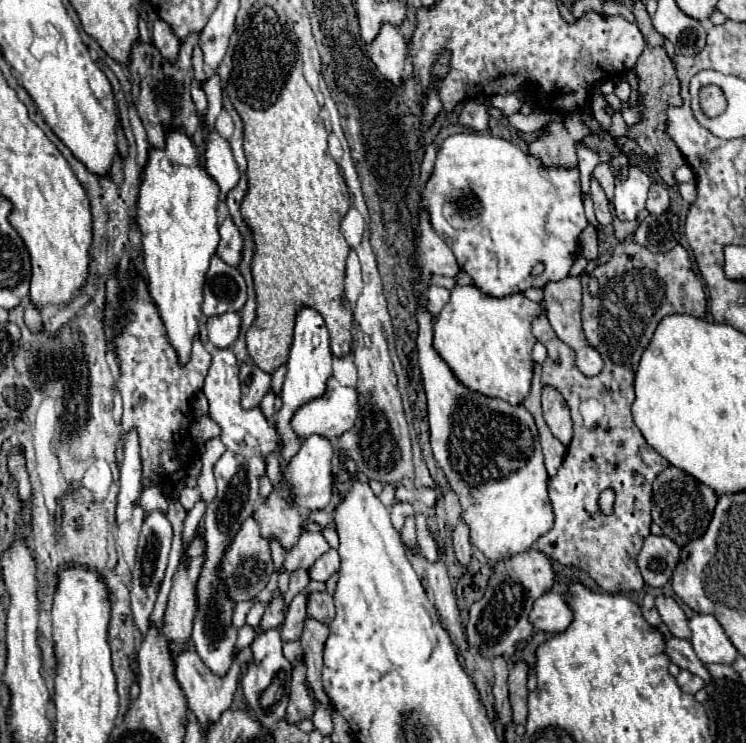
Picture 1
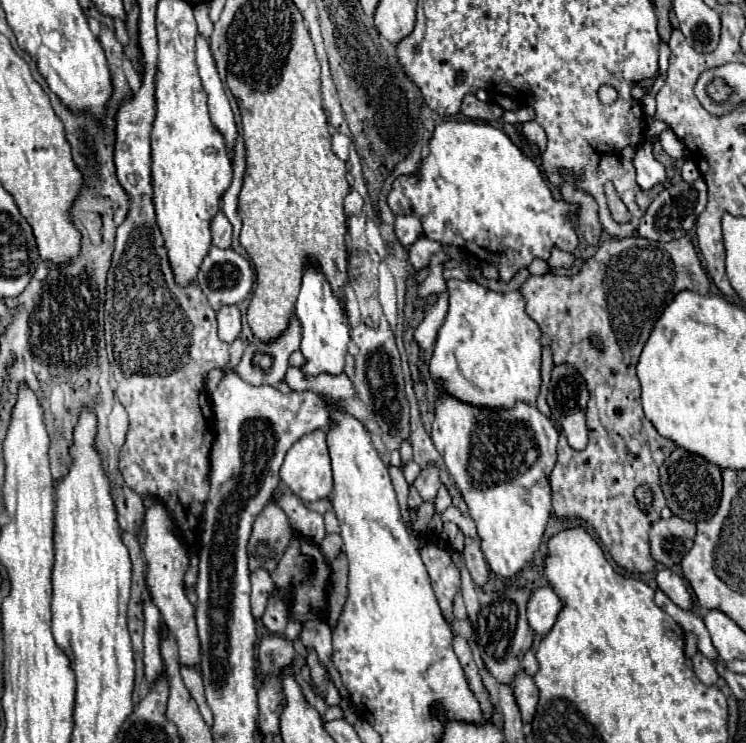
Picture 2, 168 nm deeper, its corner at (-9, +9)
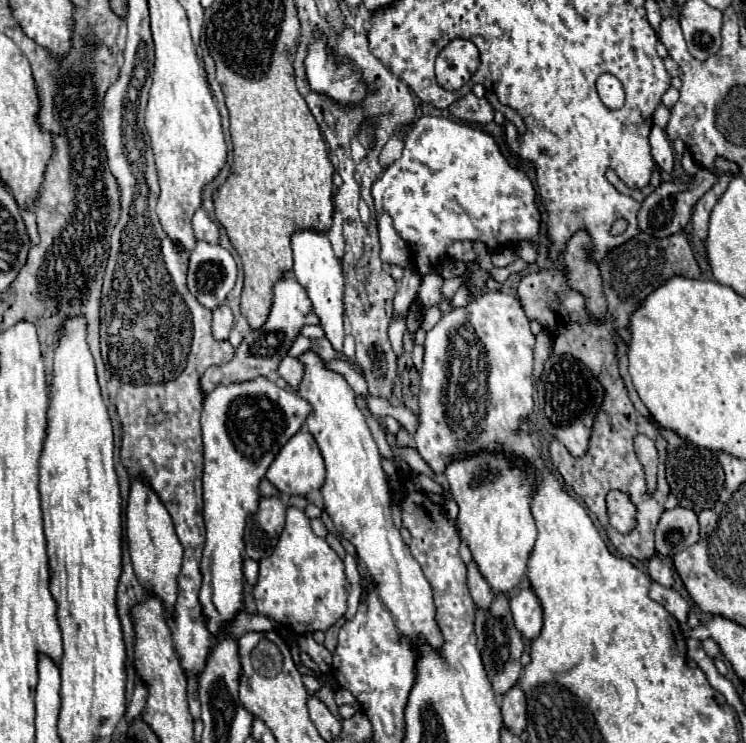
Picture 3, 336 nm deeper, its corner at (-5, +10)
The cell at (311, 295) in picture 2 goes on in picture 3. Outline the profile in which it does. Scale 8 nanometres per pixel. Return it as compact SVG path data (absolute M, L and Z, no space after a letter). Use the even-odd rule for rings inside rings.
M298 231L292 237L292 251L294 251L294 279L306 289L308 299L312 303L314 315L320 319L320 327L326 333L326 339L332 343L336 351L342 351L344 341L344 277L342 265L334 257L326 233L314 231Z

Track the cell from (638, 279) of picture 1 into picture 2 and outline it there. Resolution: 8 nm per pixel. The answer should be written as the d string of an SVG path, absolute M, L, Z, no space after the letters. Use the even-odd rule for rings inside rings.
M642 236L610 238L598 248L598 252L590 260L586 260L582 264L578 274L530 276L520 286L520 294L526 300L528 316L552 340L554 364L564 364L564 362L574 364L578 368L578 372L584 376L588 390L592 394L592 400L586 410L588 430L590 430L588 446L578 452L578 450L570 448L570 444L566 442L566 438L562 434L558 440L558 462L550 474L554 514L558 518L576 516L576 518L586 520L598 532L602 544L608 548L608 552L616 560L616 564L630 572L650 572L656 564L650 554L648 530L650 530L650 524L660 518L660 510L666 506L666 498L660 488L658 468L670 456L670 452L676 448L676 444L672 440L668 440L656 432L652 422L642 412L636 364L638 364L640 352L652 332L652 326L658 320L658 314L662 314L662 310L672 302L672 298L682 290L696 290L698 294L706 294L708 288L710 288L710 280L700 266L700 260L698 260L698 254L696 254L692 242L686 236L676 238L674 242L650 242ZM592 336L598 336L602 350L592 352ZM598 386L608 386L612 392L612 406L606 412L608 422L602 422L600 414L598 414L596 396L594 396L594 390ZM640 484L648 484L654 492L654 504L652 504L650 512L646 512L646 514L640 512L640 508L636 506L636 500L634 500L634 490Z

